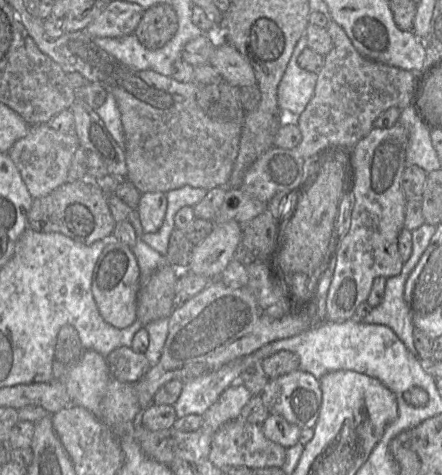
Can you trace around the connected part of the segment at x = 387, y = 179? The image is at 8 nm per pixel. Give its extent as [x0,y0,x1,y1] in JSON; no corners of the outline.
[326,121,409,322]

